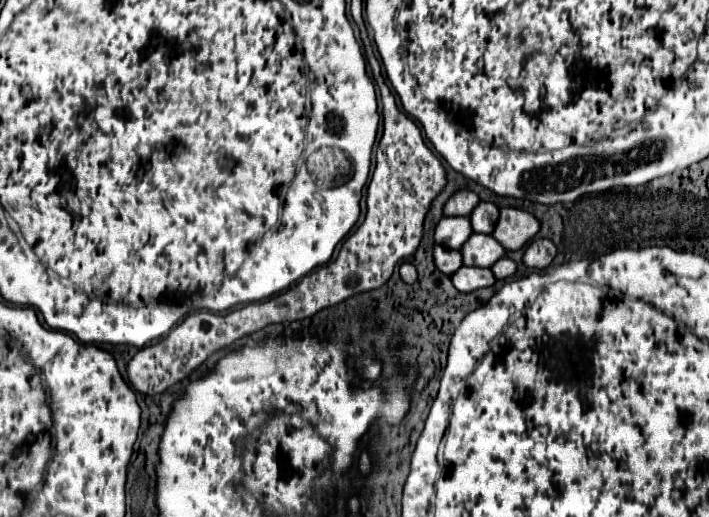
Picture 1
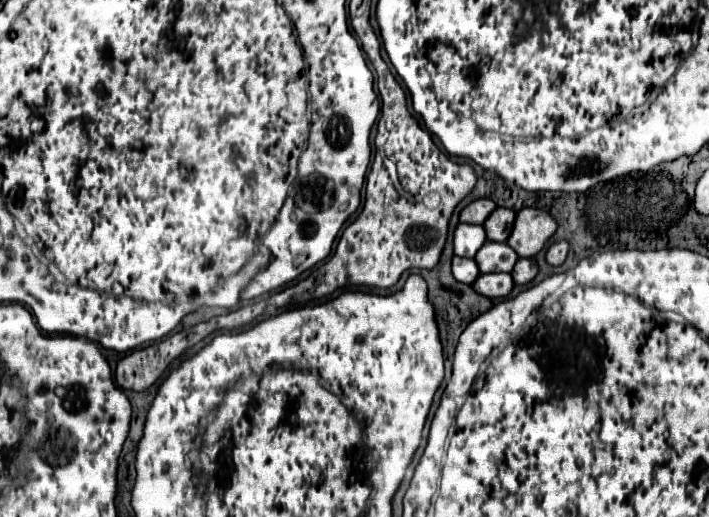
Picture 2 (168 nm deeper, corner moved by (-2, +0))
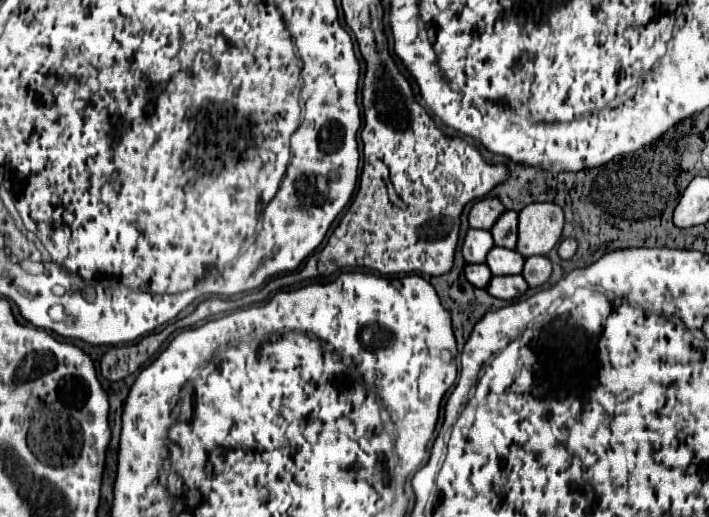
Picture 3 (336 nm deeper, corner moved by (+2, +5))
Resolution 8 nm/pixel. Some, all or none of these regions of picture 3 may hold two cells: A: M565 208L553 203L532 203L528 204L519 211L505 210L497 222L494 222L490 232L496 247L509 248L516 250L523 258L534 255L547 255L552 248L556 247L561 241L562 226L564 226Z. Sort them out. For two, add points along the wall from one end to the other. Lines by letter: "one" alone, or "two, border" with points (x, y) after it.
A: two, border (518, 213), (516, 231), (515, 249)

